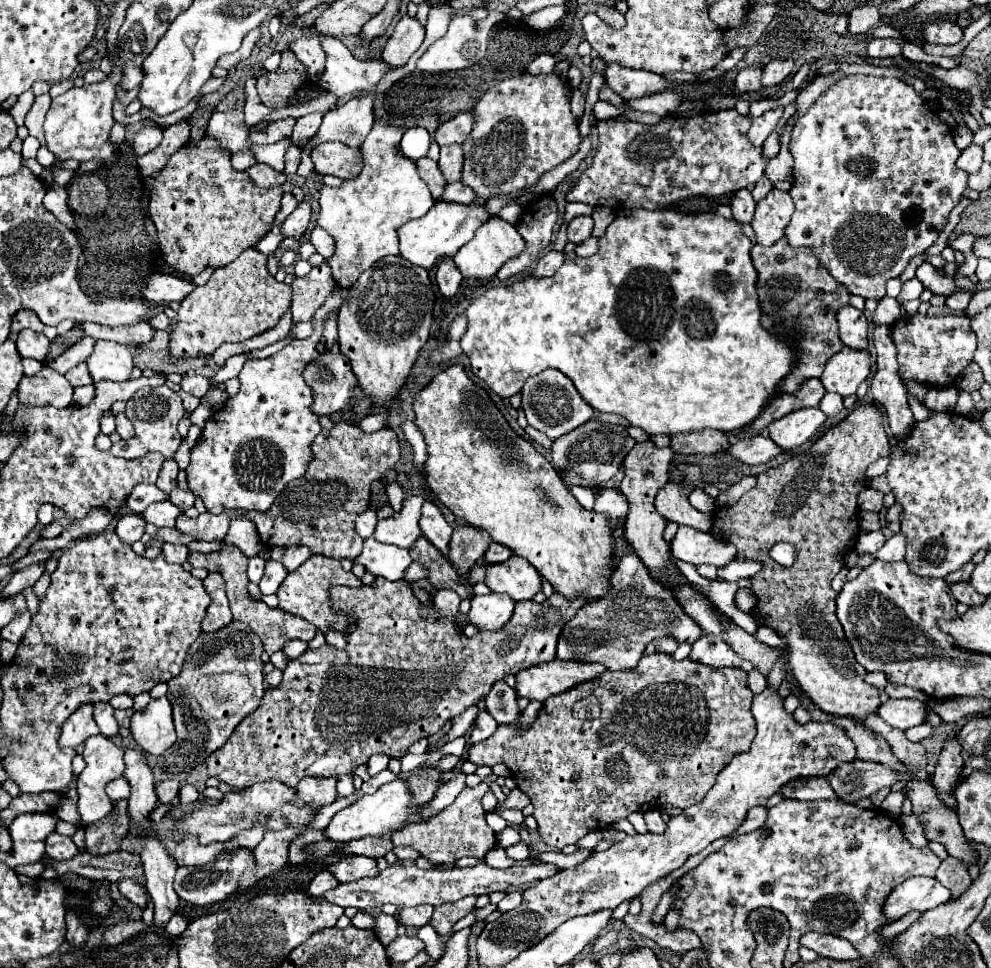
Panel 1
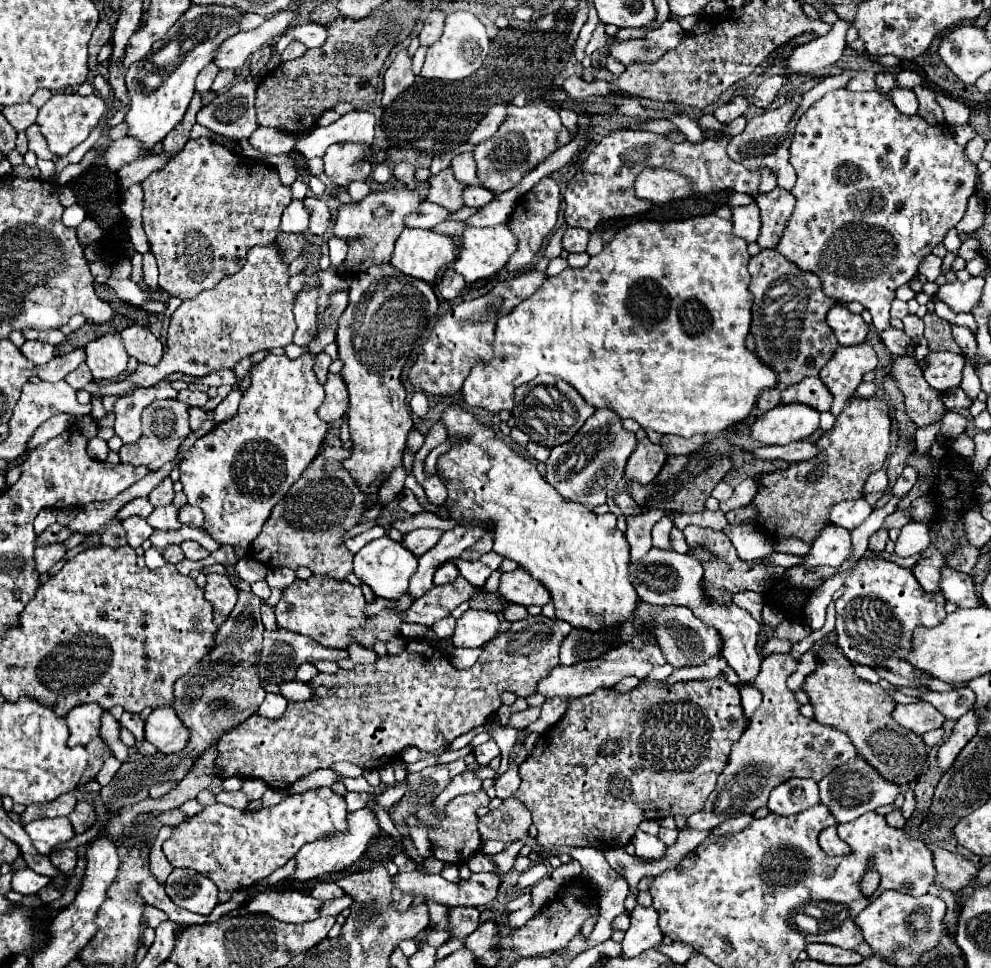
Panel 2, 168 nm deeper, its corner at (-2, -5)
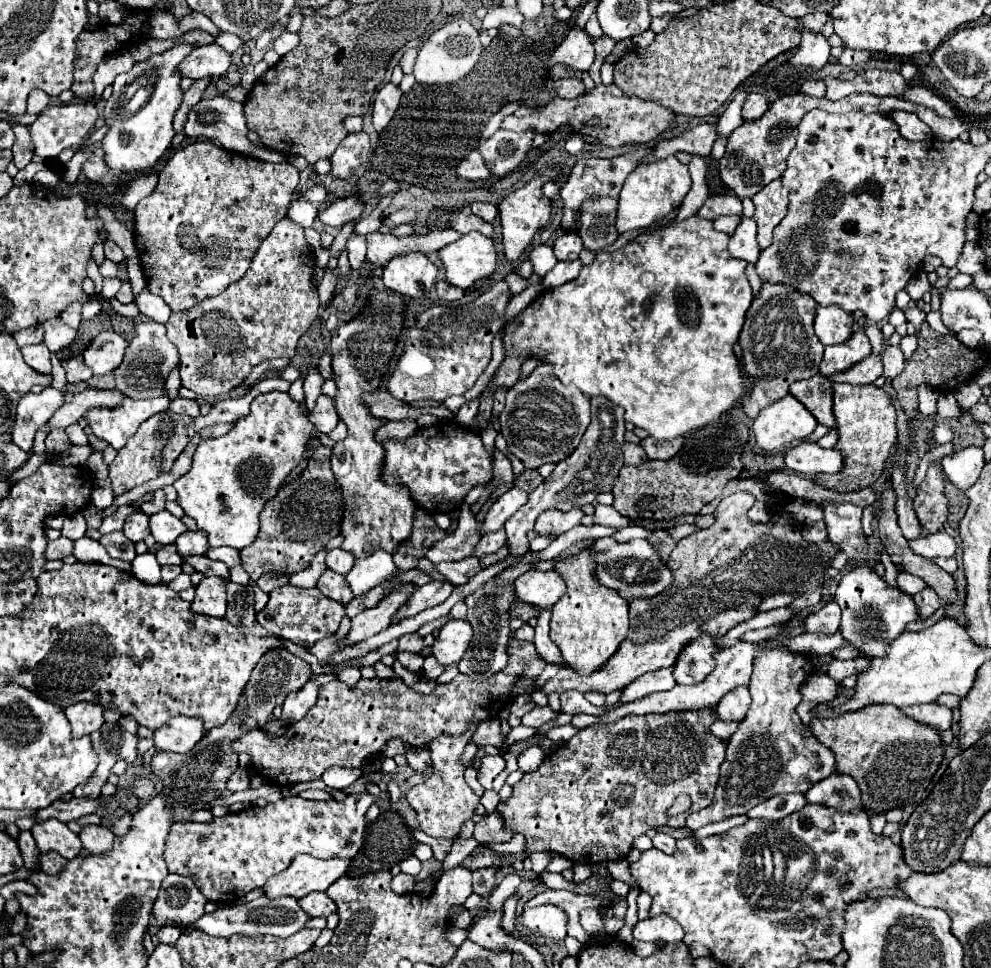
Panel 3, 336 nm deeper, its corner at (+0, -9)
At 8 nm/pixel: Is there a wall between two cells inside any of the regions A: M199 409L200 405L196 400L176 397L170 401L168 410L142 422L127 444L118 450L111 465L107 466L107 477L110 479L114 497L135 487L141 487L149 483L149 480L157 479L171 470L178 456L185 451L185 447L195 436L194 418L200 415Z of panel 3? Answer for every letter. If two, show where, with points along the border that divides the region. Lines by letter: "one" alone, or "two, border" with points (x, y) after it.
A: two, border (168, 409), (176, 413), (185, 413), (193, 419)

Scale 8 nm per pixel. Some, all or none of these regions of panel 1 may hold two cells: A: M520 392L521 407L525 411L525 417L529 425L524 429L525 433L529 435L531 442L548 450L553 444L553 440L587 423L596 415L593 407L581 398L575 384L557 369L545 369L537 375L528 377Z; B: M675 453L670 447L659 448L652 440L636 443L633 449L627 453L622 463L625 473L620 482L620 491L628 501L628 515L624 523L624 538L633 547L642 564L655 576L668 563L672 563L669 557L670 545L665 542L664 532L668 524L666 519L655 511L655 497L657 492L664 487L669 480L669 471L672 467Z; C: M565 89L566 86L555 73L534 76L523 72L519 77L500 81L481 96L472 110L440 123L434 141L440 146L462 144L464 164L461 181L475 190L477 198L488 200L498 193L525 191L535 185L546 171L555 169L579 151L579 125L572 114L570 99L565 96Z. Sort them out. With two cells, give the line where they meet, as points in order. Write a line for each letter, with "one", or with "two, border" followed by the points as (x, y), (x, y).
A: two, border (529, 426), (540, 430), (552, 440)
B: one
C: two, border (472, 110), (472, 128), (466, 139), (461, 143)

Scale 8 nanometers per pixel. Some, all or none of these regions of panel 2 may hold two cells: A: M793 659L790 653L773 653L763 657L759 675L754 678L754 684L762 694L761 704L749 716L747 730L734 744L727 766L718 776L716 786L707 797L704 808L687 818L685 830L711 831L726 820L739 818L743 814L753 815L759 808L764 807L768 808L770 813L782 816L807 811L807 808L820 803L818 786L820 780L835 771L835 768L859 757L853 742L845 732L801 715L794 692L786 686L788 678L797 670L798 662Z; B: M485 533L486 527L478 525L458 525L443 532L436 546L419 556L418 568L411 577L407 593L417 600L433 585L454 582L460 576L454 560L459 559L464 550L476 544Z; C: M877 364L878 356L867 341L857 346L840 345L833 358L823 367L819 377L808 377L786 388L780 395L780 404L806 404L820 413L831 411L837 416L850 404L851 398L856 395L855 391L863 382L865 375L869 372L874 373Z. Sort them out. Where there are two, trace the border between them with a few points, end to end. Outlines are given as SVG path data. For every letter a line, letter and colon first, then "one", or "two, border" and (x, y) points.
A: two, border (818, 782), (808, 777), (798, 776), (785, 779), (770, 792), (766, 807)
B: two, border (453, 561), (451, 559), (445, 561), (434, 571), (434, 584)
C: two, border (818, 377), (832, 396), (830, 410)

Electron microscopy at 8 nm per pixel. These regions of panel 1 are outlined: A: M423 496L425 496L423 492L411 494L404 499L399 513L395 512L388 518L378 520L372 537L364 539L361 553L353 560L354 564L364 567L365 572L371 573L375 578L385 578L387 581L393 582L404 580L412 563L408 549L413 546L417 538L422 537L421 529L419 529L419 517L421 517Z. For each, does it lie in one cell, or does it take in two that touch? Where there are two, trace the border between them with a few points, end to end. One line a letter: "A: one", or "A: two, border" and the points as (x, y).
A: two, border (372, 537), (380, 542), (396, 544), (407, 549)

